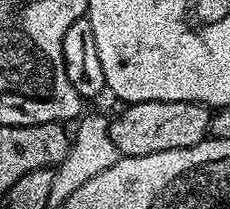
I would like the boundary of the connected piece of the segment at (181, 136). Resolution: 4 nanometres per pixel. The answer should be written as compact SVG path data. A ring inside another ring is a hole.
M146 101L130 103L120 116L111 120L110 137L121 156L142 157L170 149L193 147L209 138L212 111L203 103L175 103L174 101Z

